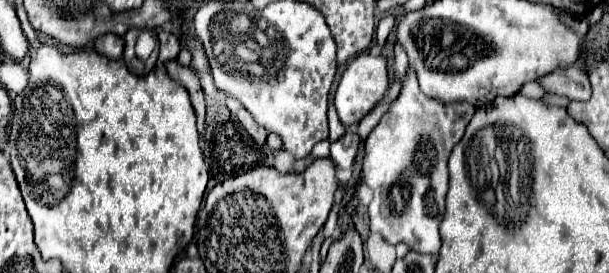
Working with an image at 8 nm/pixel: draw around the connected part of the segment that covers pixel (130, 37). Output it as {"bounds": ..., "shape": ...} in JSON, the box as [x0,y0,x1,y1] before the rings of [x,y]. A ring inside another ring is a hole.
{"bounds":[123,29,157,75],"shape":[[[131,29],[131,31],[123,37],[123,39],[125,39],[125,55],[123,55],[123,59],[125,59],[127,67],[131,69],[131,73],[135,73],[135,75],[147,75],[147,73],[155,67],[157,47],[155,47],[155,51],[151,53],[151,57],[149,57],[147,61],[141,61],[141,59],[135,55],[135,41],[137,41],[139,33],[141,33],[141,31]]]}

